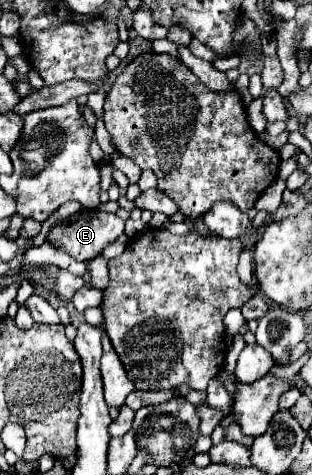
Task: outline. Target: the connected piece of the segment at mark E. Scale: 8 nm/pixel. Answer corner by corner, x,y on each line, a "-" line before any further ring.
83,209
67,219
61,219
57,225
53,225
51,231
47,233
47,241
53,247
65,249
77,261
89,261
89,259
101,255
103,249
123,233
123,225
125,225
125,221
119,219
115,213
105,213
99,209
91,209
91,211

